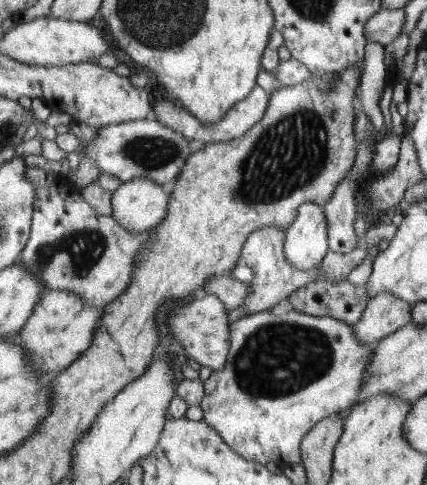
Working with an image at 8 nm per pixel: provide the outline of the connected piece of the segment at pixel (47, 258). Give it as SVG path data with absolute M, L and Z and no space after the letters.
M27 166L27 179L31 179L35 185L37 197L30 240L22 251L18 265L47 283L50 291L70 292L78 296L79 300L85 300L91 308L104 307L123 295L122 292L134 281L134 263L137 263L138 251L144 249L150 239L154 239L156 227L145 233L127 232L113 217L99 213L92 204L81 199L81 193L77 195L75 183L71 183L69 177L63 177L63 174L61 179L53 179L45 170Z

